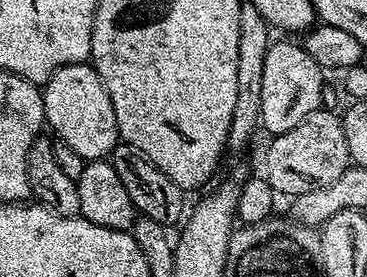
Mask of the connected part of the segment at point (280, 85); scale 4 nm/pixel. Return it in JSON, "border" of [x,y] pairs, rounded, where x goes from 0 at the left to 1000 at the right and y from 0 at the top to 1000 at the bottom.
{"border":[[[777,141],[787,148],[755,148],[747,144],[736,159],[733,181],[728,184],[728,213],[717,213],[717,386],[711,390],[711,444],[708,462],[725,466],[733,487],[752,487],[757,480],[779,480],[793,473],[793,458],[807,458],[815,444],[826,444],[826,430],[837,430],[837,415],[847,415],[847,401],[877,390],[875,332],[888,318],[891,296],[880,282],[880,253],[864,238],[858,213],[847,213],[847,199],[837,199],[828,159],[812,155],[809,162],[798,152],[798,141]]]}

